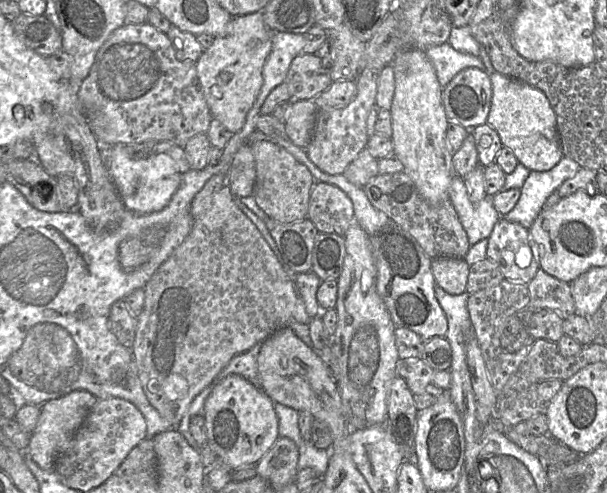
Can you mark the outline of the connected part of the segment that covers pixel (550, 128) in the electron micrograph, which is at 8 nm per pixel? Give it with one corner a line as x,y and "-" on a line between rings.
498,72
489,77
492,98
486,123
498,133
502,145
509,148
518,162
530,171
547,171
553,168
564,155
556,116
545,94
526,82

